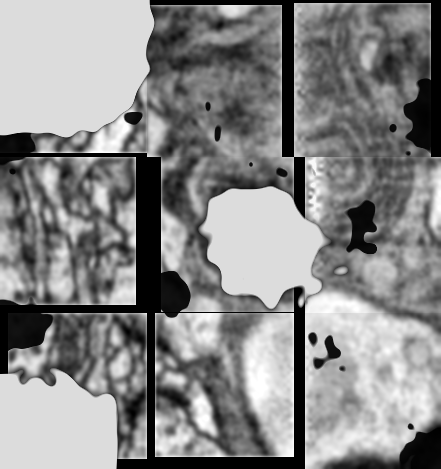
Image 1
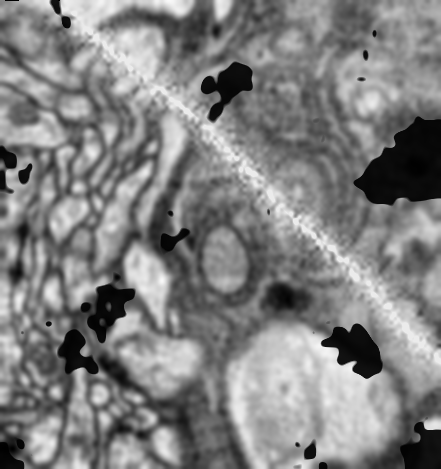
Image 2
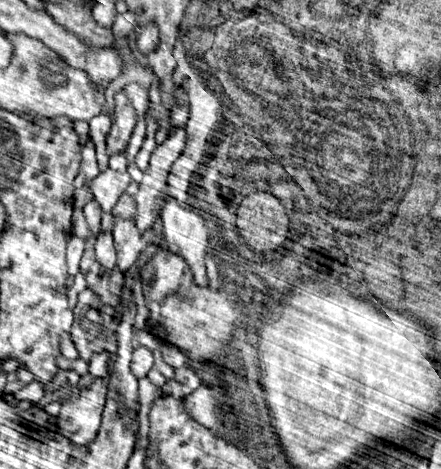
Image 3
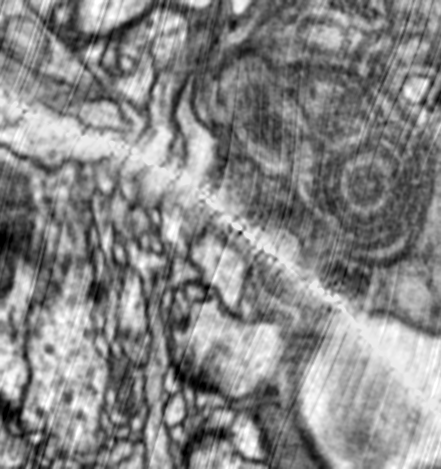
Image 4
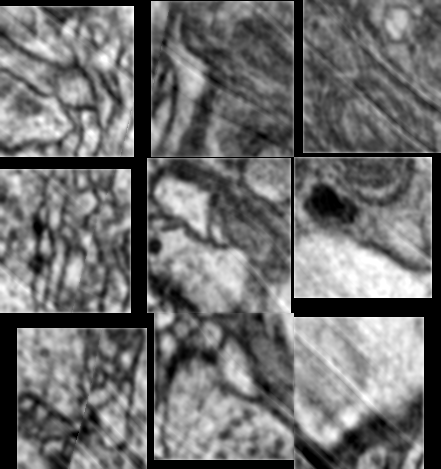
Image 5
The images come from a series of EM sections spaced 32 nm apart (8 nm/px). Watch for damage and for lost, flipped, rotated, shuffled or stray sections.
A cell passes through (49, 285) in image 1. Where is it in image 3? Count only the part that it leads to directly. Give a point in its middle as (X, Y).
(105, 244)

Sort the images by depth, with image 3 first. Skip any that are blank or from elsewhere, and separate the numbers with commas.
3, 2, 5, 4, 1

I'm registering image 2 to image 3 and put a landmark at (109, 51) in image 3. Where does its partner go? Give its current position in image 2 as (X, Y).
(81, 96)

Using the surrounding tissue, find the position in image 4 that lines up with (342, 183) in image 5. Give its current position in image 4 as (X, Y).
(351, 254)

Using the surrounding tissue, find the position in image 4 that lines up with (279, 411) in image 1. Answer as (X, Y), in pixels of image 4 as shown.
(336, 426)

